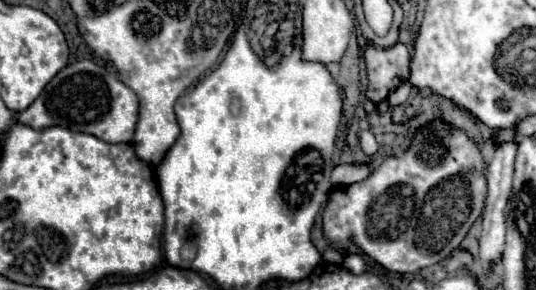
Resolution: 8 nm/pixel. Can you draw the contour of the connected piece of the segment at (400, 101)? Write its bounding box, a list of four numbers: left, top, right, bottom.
[388,81,412,107]

